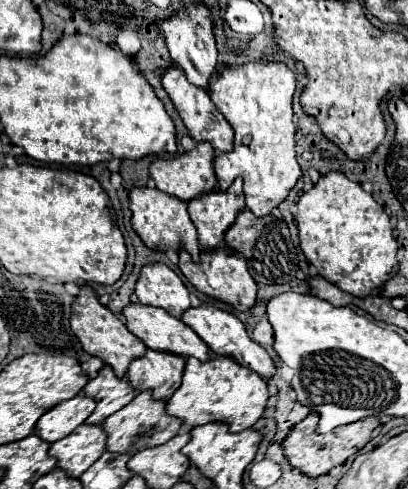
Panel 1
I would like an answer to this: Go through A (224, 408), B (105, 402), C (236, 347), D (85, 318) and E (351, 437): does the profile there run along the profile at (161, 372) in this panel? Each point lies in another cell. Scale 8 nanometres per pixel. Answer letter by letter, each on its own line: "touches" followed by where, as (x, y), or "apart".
A: touches (181, 380)
B: touches (131, 384)
C: apart
D: touches (132, 359)
E: apart

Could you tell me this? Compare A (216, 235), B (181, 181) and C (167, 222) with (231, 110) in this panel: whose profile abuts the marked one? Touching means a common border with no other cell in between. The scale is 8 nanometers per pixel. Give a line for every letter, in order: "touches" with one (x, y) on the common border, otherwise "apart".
A: touches (241, 187)
B: touches (214, 169)
C: apart

